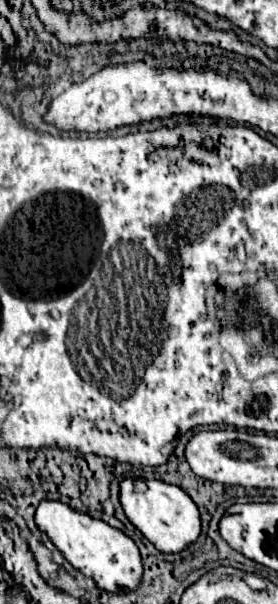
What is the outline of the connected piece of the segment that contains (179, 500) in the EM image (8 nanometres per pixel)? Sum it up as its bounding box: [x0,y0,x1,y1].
[119,480,201,554]

